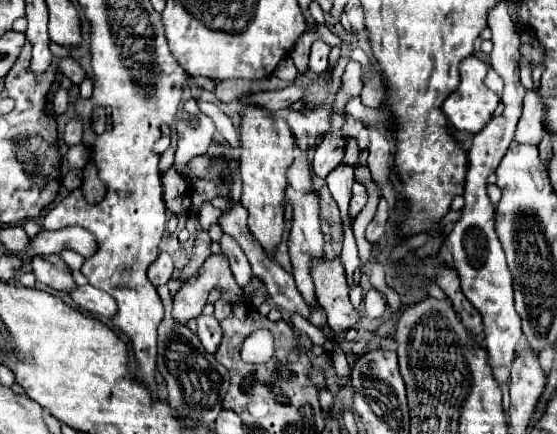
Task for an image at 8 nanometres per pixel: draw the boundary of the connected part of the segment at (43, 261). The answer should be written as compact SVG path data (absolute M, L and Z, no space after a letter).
M36 255L30 259L32 263L32 273L36 275L36 279L52 289L58 291L72 291L74 289L74 281L72 281L72 273L66 267L66 263L60 259L60 255Z

